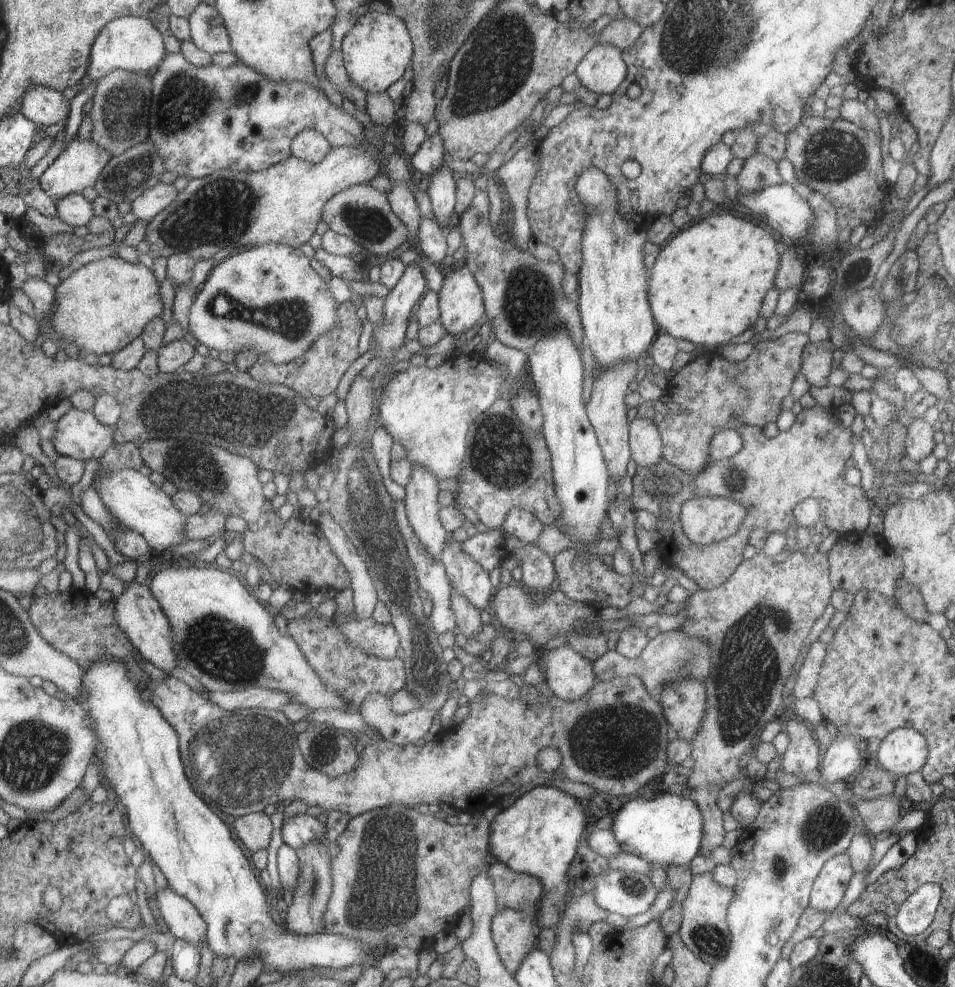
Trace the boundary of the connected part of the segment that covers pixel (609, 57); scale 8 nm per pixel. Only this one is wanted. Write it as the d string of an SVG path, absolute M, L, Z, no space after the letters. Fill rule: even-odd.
M596 44L574 72L594 94L613 94L628 74L622 51L612 44Z

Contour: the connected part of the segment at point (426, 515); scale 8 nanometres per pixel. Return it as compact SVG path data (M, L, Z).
M412 463L412 476L410 476L410 482L404 486L405 499L403 500L406 505L408 522L414 529L415 535L429 552L431 558L436 559L440 558L445 549L446 538L450 536L438 516L438 510L440 510L441 507L438 502L438 494L440 494L438 481L439 479L436 478L430 470L426 470L426 468L420 466L420 464Z

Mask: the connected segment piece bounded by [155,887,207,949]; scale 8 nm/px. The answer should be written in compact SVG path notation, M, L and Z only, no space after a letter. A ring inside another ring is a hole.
M170 887L158 892L155 899L172 936L200 949L199 944L207 940L207 921L200 916L195 904L172 892Z

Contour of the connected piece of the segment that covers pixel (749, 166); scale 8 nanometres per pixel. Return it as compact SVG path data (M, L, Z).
M755 153L744 161L741 172L736 175L738 194L764 190L768 186L778 186L785 181L778 172L777 162Z

